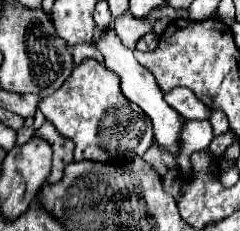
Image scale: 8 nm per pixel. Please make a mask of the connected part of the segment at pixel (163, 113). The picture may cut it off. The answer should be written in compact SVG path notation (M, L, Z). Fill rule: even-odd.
M110 24L106 30L100 32L100 36L98 36L98 40L96 40L94 44L96 44L96 48L102 52L102 56L104 56L104 66L120 78L120 90L122 90L122 94L124 94L130 102L138 104L138 106L144 110L144 114L152 120L156 144L158 144L160 148L166 148L166 150L172 152L174 156L178 156L178 134L180 134L180 128L182 128L184 120L180 118L180 114L176 114L176 112L164 102L164 98L162 98L164 94L158 90L156 80L152 80L152 74L148 74L148 70L144 70L144 68L136 62L132 50L128 50L128 48L120 42L120 38L118 38L118 34L114 32L114 26L112 26L112 24Z

